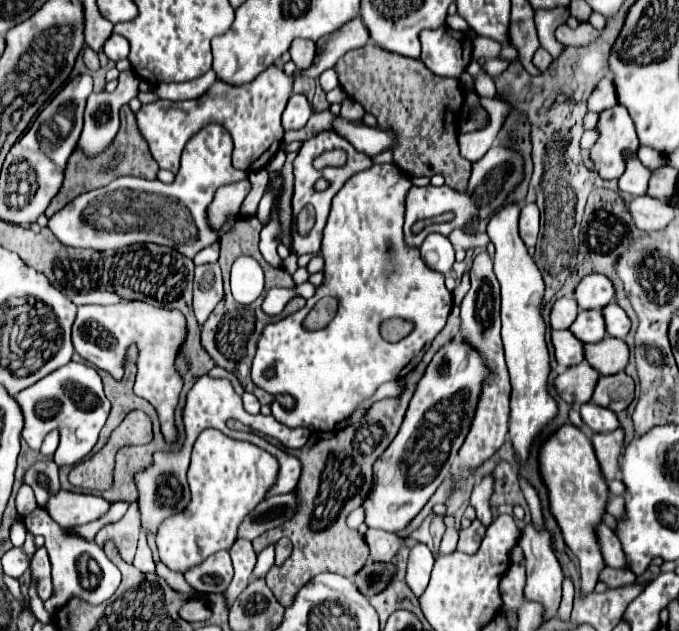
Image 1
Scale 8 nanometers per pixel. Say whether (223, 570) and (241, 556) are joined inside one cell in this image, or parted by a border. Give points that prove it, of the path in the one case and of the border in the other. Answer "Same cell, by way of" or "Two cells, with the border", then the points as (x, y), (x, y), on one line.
Two cells, with the border (225, 593), (228, 589), (228, 586), (231, 584), (234, 575), (234, 567), (232, 564), (232, 559), (229, 551)

